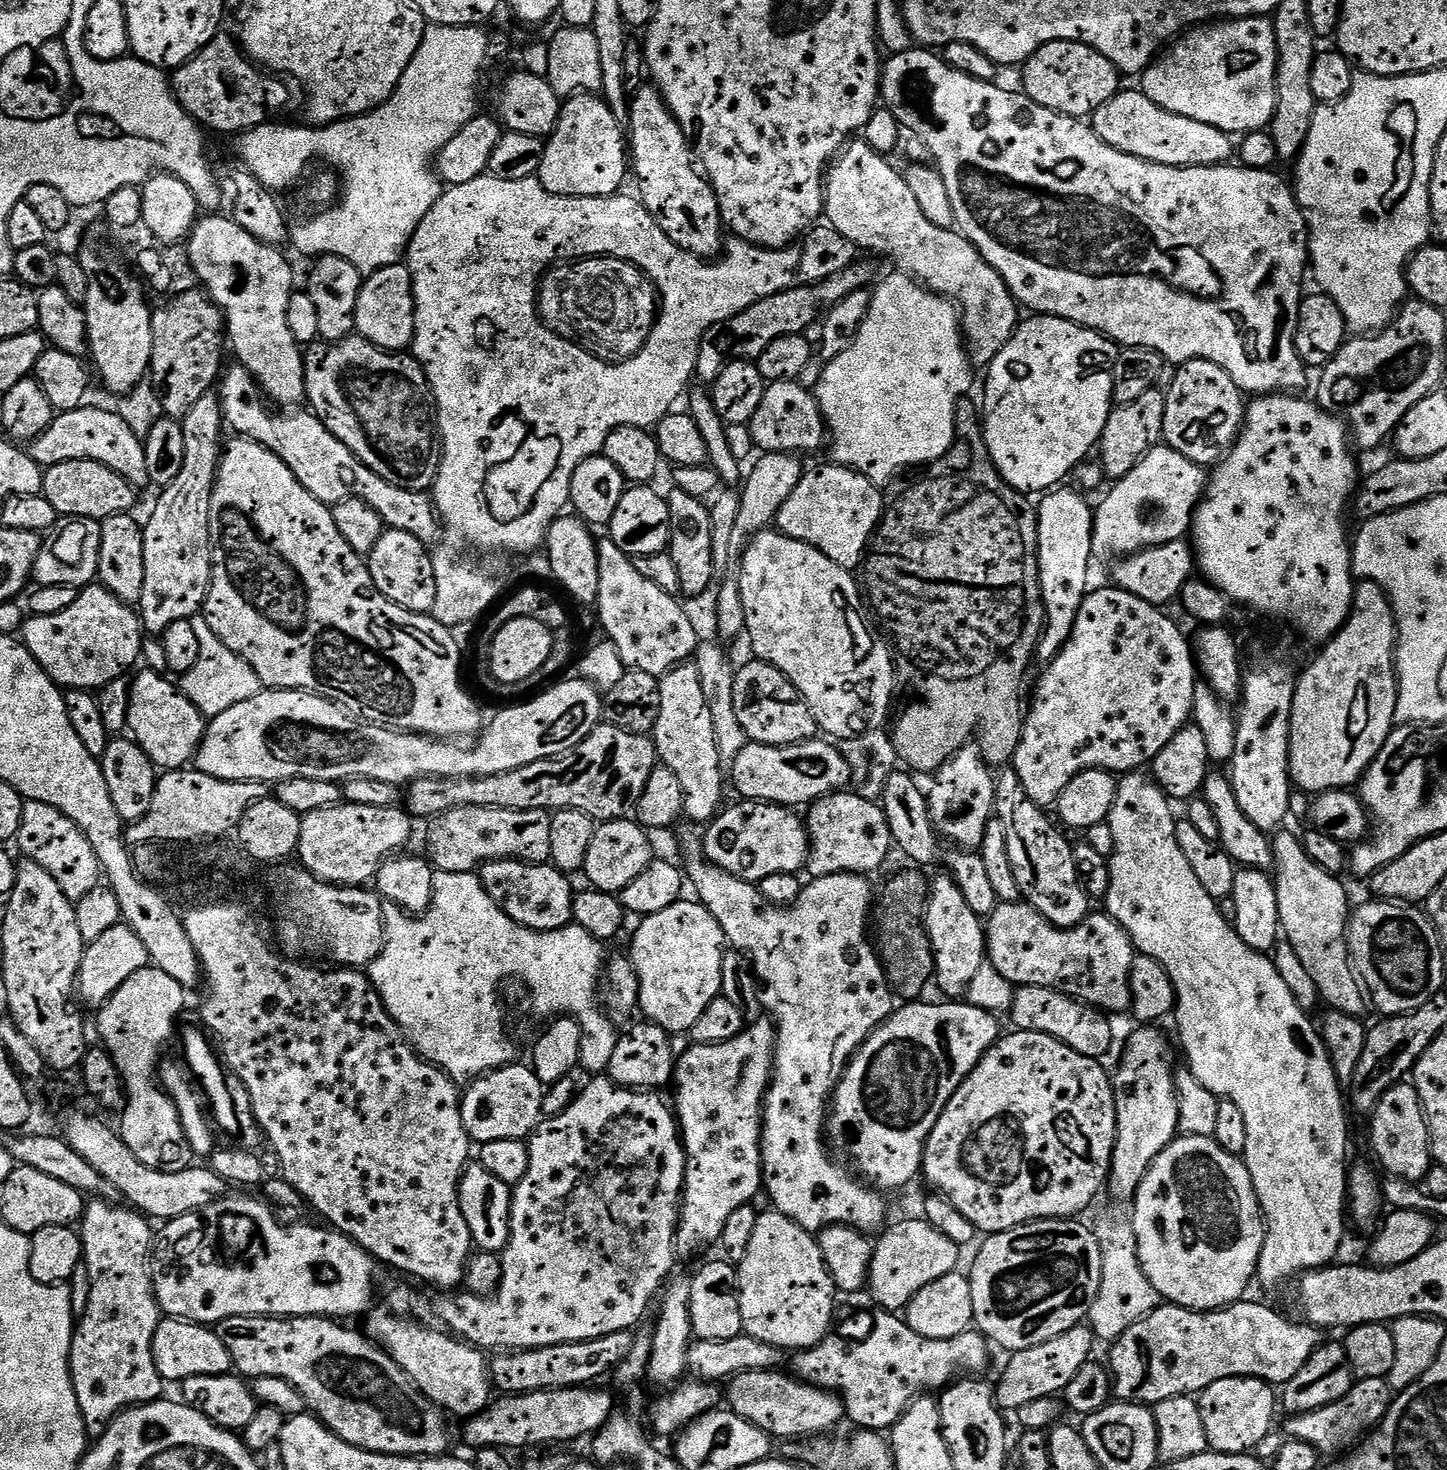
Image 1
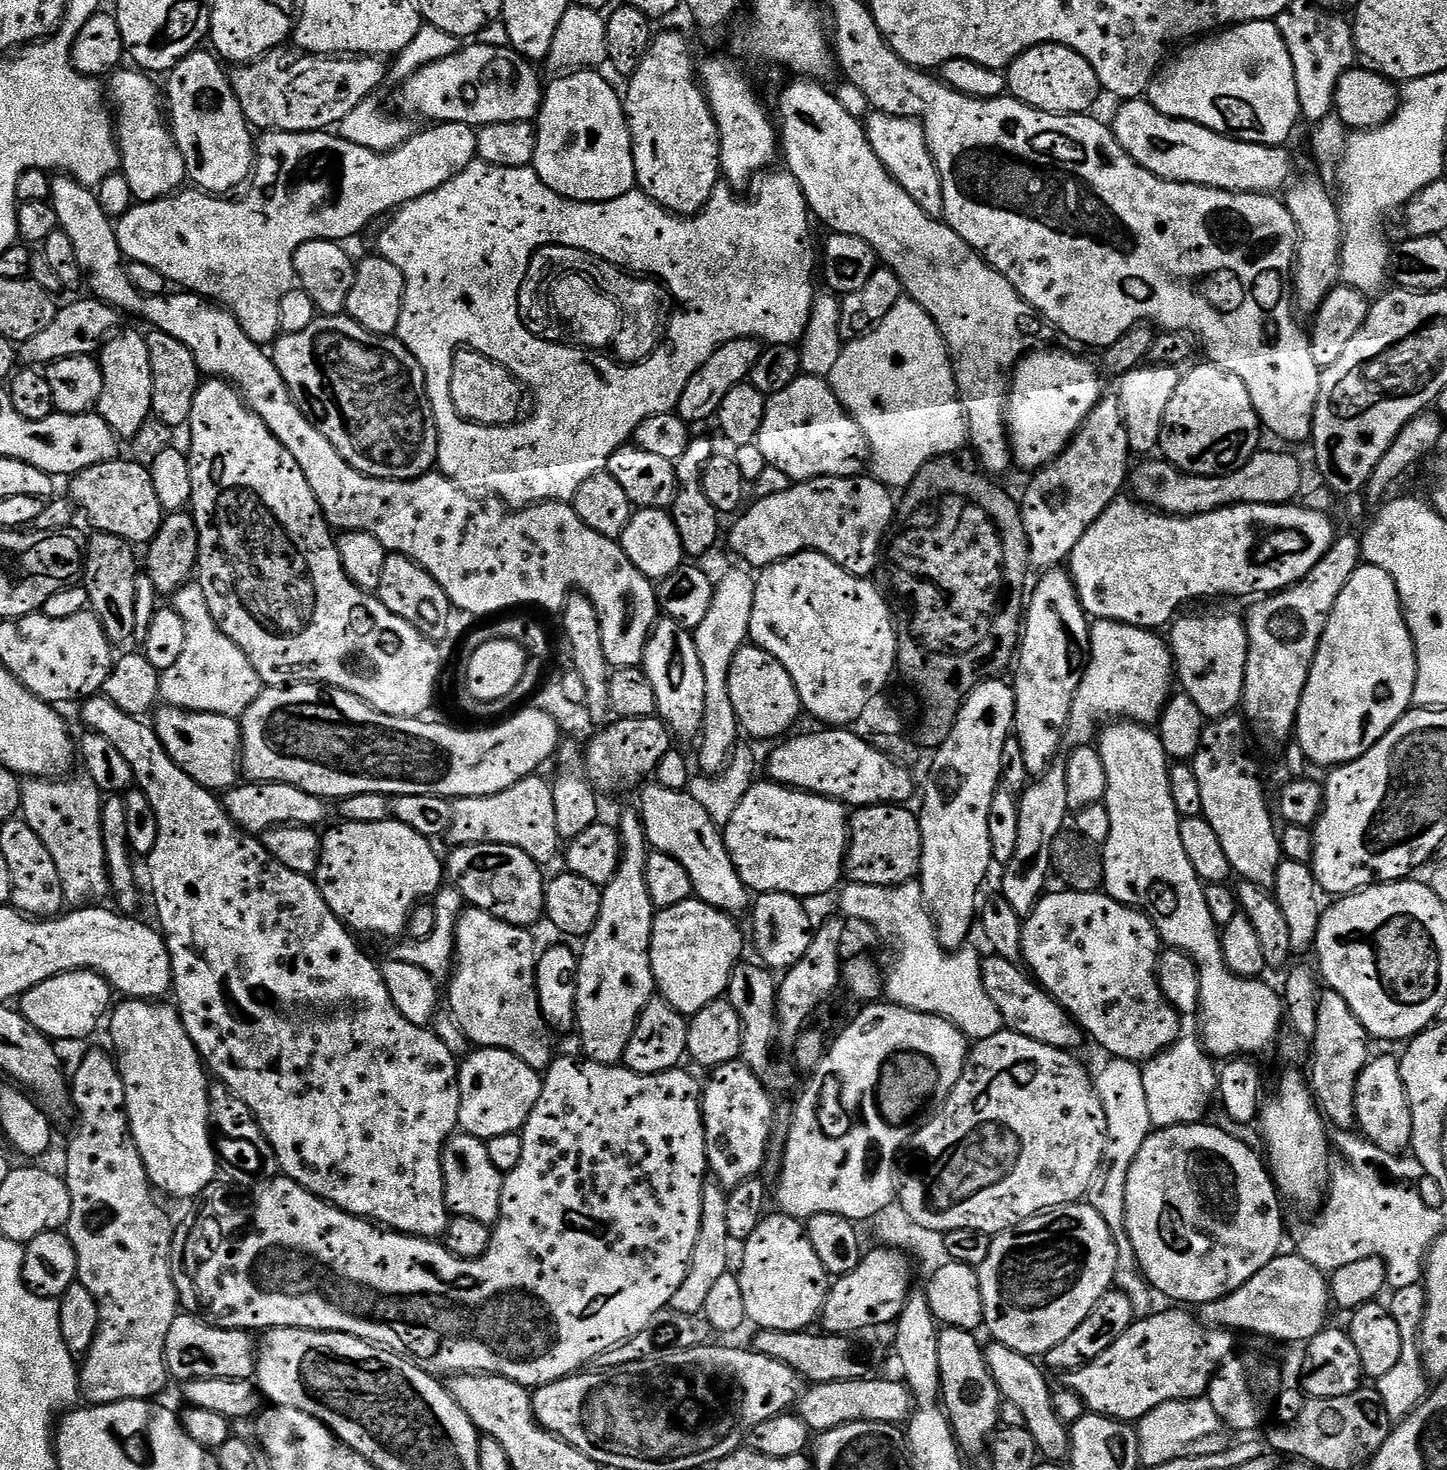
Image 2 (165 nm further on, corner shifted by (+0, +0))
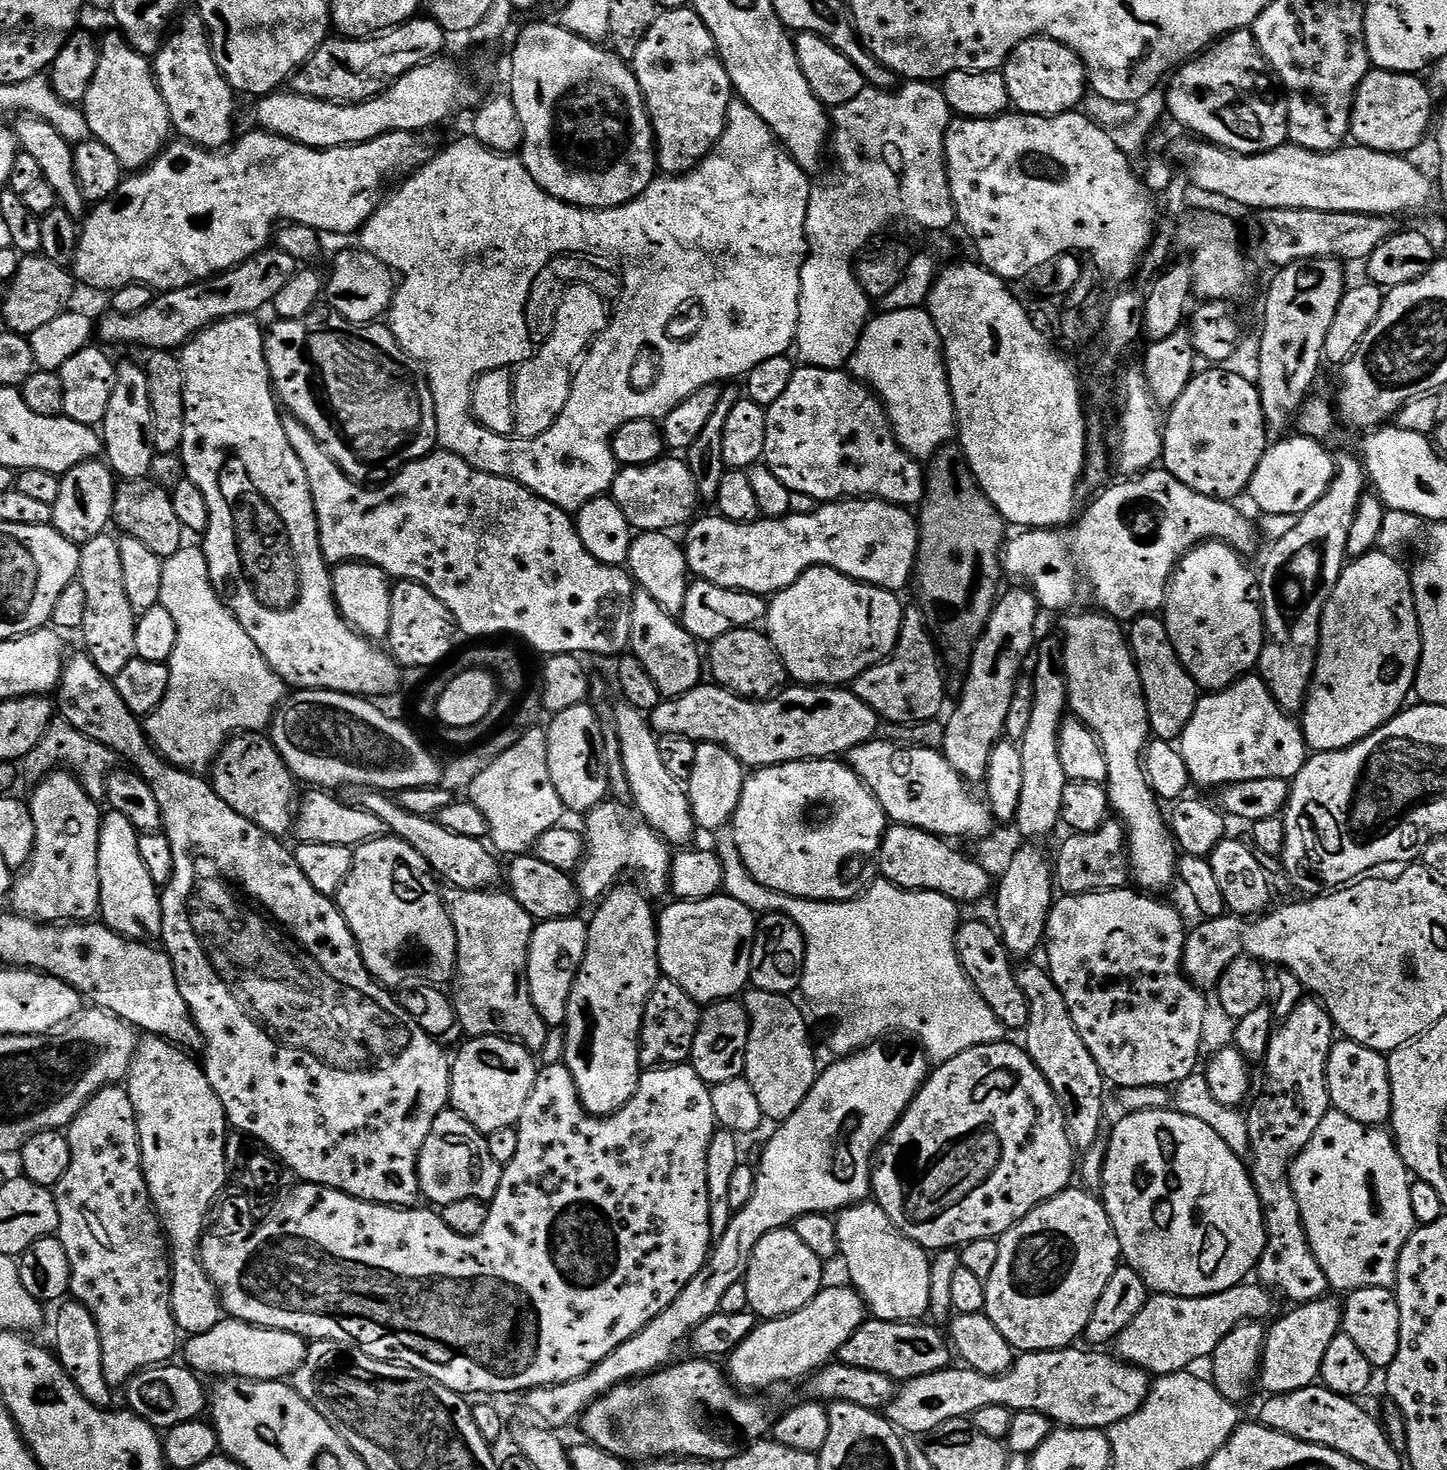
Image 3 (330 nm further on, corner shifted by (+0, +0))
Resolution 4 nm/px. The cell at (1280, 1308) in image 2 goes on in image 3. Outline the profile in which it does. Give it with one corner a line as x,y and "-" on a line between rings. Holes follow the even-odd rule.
1245,1282
1213,1296
1153,1295
1114,1341
1115,1355
1156,1378
1191,1369
1199,1360
1207,1361
1218,1342
1245,1320
1267,1321
1272,1296
1259,1282

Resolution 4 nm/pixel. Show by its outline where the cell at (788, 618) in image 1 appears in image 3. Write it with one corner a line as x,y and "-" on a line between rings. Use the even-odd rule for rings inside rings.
811,568
803,572
790,586
786,586
781,592
775,593
768,600
768,619
766,621
766,635
776,647
776,652
782,658
784,668
789,677
800,686
848,686
858,679
866,670
870,670
876,664
888,659
892,651
896,649
896,643
900,637
900,628
904,625
905,605
900,604
901,597
894,592
888,592
884,588
878,588
874,584
862,584
859,580
851,580
833,568

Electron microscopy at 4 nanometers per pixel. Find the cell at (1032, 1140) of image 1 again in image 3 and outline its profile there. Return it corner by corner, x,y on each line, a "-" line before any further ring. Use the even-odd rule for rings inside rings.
1008,1043
974,1046
954,1058
937,1063
931,1069
924,1085
920,1087
919,1094
910,1102
910,1106
900,1117
900,1121
892,1127
887,1140
878,1149
878,1159
872,1170
871,1195
874,1197
875,1203
880,1204
882,1210
886,1210
890,1222
894,1222
897,1230
903,1236
910,1237
914,1243
922,1245
925,1250
959,1249
978,1239
999,1238
1009,1232
1022,1218
1030,1215
1038,1205
1046,1203
1050,1198
1057,1196
1059,1192
1067,1192
1077,1175
1078,1152
1068,1136
1064,1111
1054,1090
1050,1088
1050,1082
1046,1082
1042,1070
1038,1070
1038,1066
1021,1045
1019,1048
1016,1044

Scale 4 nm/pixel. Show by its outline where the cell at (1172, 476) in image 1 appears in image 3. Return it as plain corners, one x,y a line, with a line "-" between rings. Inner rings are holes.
1292,435
1277,439
1280,440
1277,444
1276,441
1269,443
1246,489
1247,495
1252,495
1253,502
1268,516
1300,517
1310,510
1310,506
1314,506
1314,502
1318,502
1318,498
1322,498
1322,494
1326,494
1326,490
1330,490
1330,484
1336,477
1337,461
1334,456
1332,460
1321,441
1309,436

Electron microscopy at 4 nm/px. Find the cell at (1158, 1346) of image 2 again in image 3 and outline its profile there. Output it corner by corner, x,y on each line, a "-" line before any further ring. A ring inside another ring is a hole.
1080,1346
1058,1348
1054,1352
1025,1352
1015,1357
1014,1363
1007,1372
1000,1376
987,1376
975,1372
967,1366
949,1366
940,1372
926,1374
922,1378
907,1381
897,1391
893,1400
888,1403
886,1418
892,1427
901,1433
920,1432
927,1434
933,1432
942,1422
963,1420
970,1418
982,1406
1006,1406
1012,1413
1022,1410
1038,1410
1046,1414
1057,1425
1065,1428
1099,1428
1107,1430
1119,1420
1130,1418
1144,1405
1150,1387
1149,1373
1135,1368
1125,1360
1117,1358
1104,1350
1088,1350
1083,1352

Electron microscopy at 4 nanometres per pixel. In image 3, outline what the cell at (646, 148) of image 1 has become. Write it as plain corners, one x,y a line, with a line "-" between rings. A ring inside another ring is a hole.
691,6
661,11
654,26
650,26
650,34
642,38
642,46
638,46
638,54
634,54
630,63
632,72
638,78
638,86
642,86
648,117
652,119
659,171
664,174
692,171
712,153
712,147
720,141
728,122
728,108
734,99
732,83
724,63
716,55
716,43
710,30
706,30
706,22
702,22

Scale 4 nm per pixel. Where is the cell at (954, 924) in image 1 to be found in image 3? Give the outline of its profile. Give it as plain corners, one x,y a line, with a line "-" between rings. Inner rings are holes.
1012,586
1009,592
1007,589
997,600
984,633
972,649
972,659
966,668
968,681
964,684
964,693
952,717
947,717
944,725
946,738
942,749
950,766
954,766
954,770
958,770
960,777
966,781
983,781
988,772
990,754
1005,735
1004,723
1010,711
1011,700
1015,698
1017,681
1022,676
1020,667
1024,664
1024,656
1033,655
1038,640
1036,619
1039,616
1042,616
1042,609
1032,591
1024,586

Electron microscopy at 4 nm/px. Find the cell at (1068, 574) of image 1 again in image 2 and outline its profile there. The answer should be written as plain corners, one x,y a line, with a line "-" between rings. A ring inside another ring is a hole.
1056,568
1053,572
1048,572
1040,581
1036,584
1036,589
1031,589
1030,595
1026,600
1026,615
1022,620
1022,631
1020,634
1020,646
1018,649
1018,655
1014,660
1014,672
1016,668
1016,680
1012,684
1014,690
1014,702
1016,703
1016,723
1014,725
1014,737
1021,743
1023,761
1026,762
1026,770
1029,777
1035,778
1041,776
1048,767
1057,759
1056,751
1062,748
1062,733
1066,722
1070,718
1070,706
1074,702
1074,694
1078,690
1080,685
1080,678
1084,671
1084,665
1086,663
1086,649
1088,647
1088,630
1090,627
1090,617
1087,612
1084,611
1082,602
1078,598
1076,593
1076,584
1073,582
1071,575
1067,571
1064,572
1060,568

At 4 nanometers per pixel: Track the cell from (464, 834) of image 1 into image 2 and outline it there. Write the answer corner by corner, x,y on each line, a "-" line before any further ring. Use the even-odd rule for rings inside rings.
533,774
514,782
506,790
489,796
461,796
452,800
452,825
446,837
452,846
462,844
497,844
498,846
514,846
522,850
536,864
547,866
552,859
557,859
562,848
558,834
558,826
554,822
554,794
552,784
543,780
543,775

